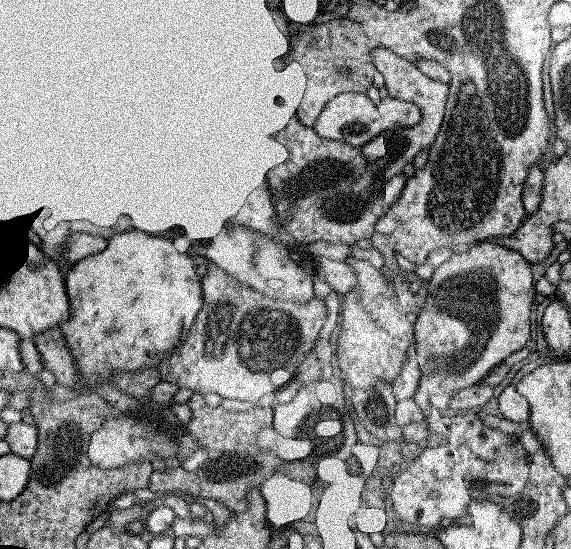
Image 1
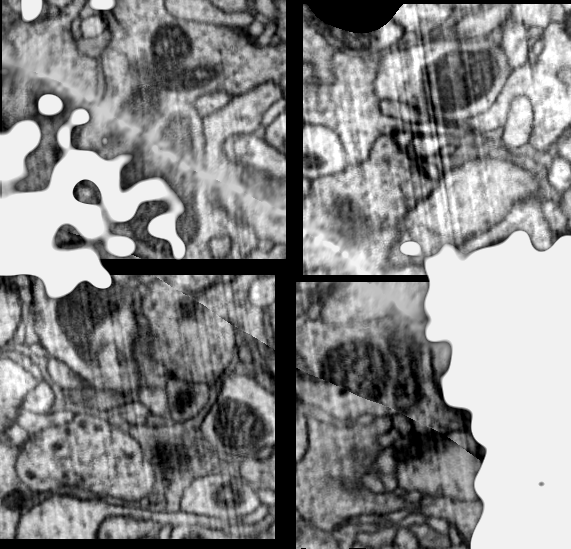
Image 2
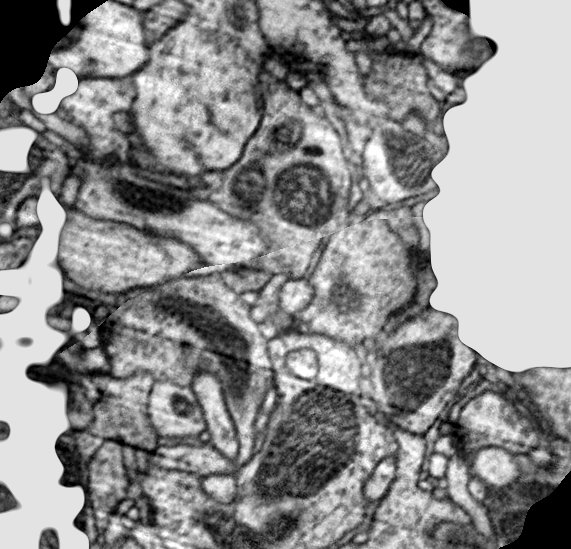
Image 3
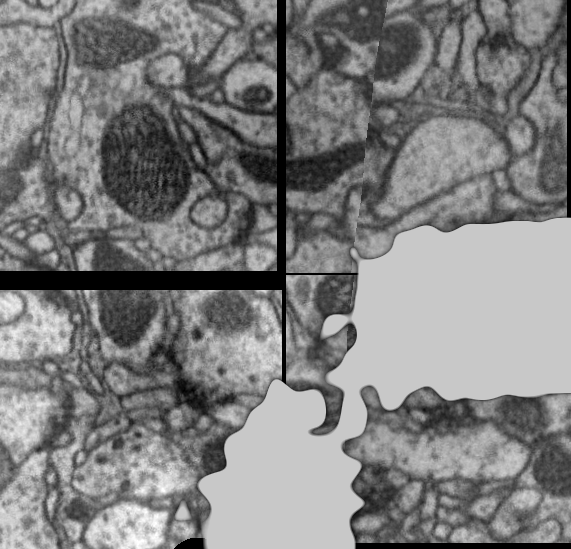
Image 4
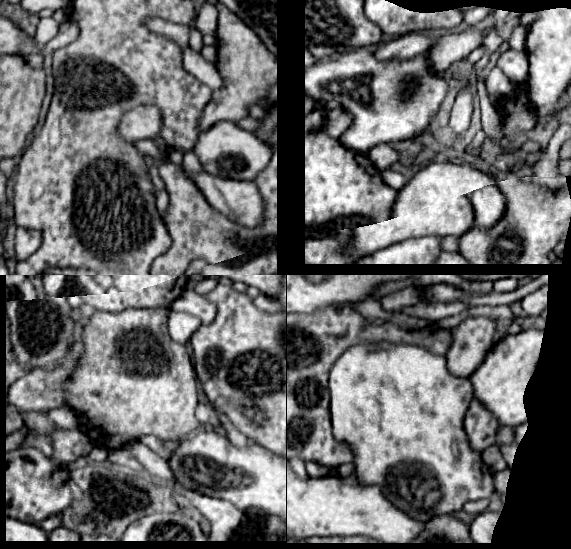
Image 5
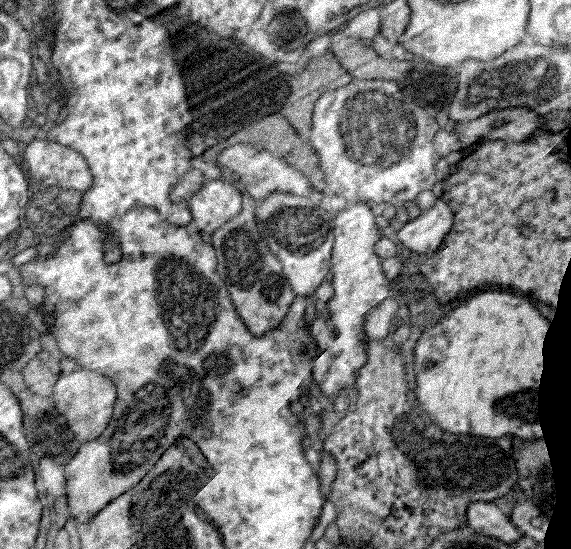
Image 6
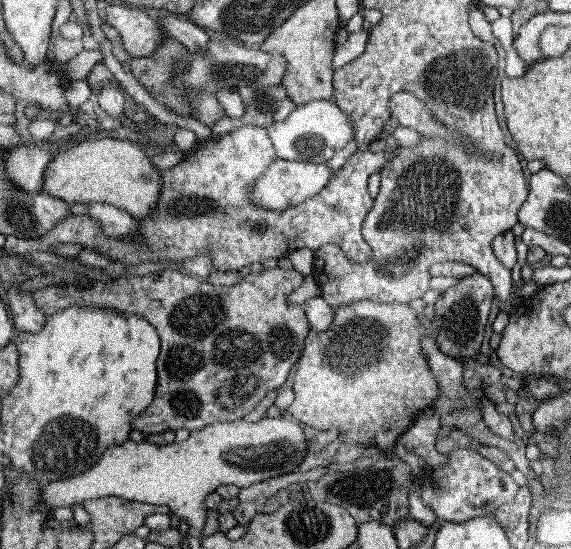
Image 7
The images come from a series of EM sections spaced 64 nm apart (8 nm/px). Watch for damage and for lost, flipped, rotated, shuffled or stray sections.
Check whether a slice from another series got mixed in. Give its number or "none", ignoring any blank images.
6

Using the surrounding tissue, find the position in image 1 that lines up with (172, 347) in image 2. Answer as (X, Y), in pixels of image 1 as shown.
(392, 364)

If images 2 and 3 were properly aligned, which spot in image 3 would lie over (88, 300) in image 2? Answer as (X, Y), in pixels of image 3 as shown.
(411, 368)

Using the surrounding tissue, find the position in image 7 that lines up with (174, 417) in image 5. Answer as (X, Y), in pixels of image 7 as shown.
(315, 402)

